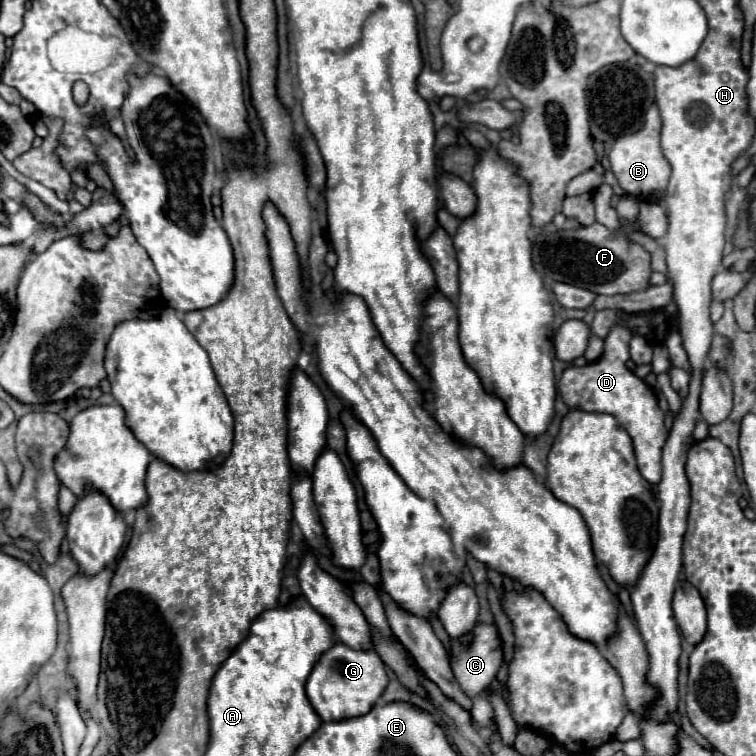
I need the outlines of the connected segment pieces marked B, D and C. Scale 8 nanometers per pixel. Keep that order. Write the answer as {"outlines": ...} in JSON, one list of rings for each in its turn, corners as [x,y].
{"outlines":[[[[652,105],[646,111],[644,127],[638,133],[618,137],[618,141],[614,143],[608,155],[610,169],[614,171],[620,187],[626,193],[634,195],[636,199],[640,199],[640,195],[652,195],[654,191],[664,191],[666,181],[670,179],[670,165],[666,165],[666,159],[662,157],[662,149],[660,149],[660,127],[662,121],[658,117],[658,107]]],[[[616,325],[604,341],[602,357],[584,367],[574,367],[574,365],[566,367],[558,381],[558,391],[570,409],[612,413],[632,439],[642,477],[648,483],[658,483],[662,473],[662,465],[660,465],[662,445],[666,443],[668,431],[664,427],[664,413],[658,407],[654,391],[624,365],[624,361],[630,359],[630,353],[628,353],[630,339],[632,339],[630,331],[626,331],[626,327],[622,325]]],[[[476,625],[470,633],[472,633],[472,641],[468,645],[464,645],[460,639],[450,639],[448,659],[460,689],[464,691],[464,695],[472,699],[476,695],[482,695],[490,685],[490,681],[496,677],[502,665],[502,651],[498,645],[498,631],[494,625]]]]}

